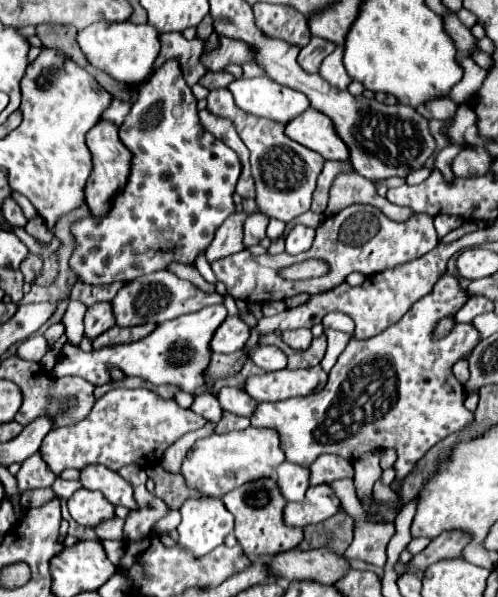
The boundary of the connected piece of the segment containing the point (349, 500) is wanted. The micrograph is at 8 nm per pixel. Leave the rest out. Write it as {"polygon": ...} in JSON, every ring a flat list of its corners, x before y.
{"polygon":[[338,479,328,485,334,487,334,493,344,501,344,509,354,519,354,541,346,549,346,557,362,559,376,567,382,567,386,563,386,545,394,537,394,523,380,525,368,519,354,493,352,479]]}

